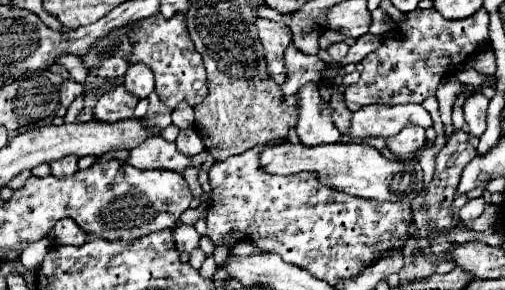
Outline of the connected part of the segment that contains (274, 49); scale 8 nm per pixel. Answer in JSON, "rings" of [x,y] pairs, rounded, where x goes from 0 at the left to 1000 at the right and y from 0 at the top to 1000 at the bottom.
{"rings":[[[507,66],[503,72],[507,100],[511,100],[511,128],[515,128],[515,148],[523,155],[523,183],[527,183],[527,210],[531,210],[531,245],[547,245],[543,259],[535,259],[550,293],[558,286],[558,259],[566,259],[562,245],[562,169],[574,155],[578,141],[578,114],[570,93],[558,93],[543,72],[531,72],[531,66]]]}

